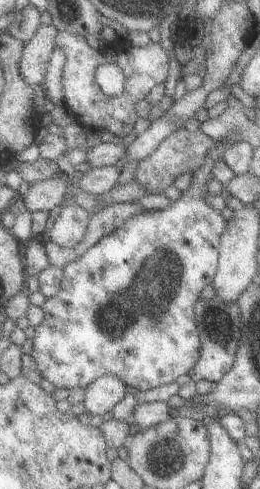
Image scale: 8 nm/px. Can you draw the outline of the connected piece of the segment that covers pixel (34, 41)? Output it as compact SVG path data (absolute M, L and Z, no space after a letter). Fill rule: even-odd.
M40 24L31 39L24 43L18 70L21 79L27 85L42 85L49 57L56 47L55 33L57 33L56 27L51 24Z

